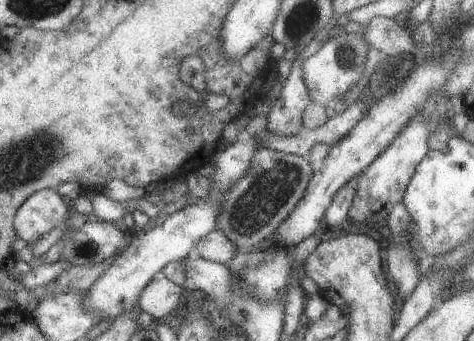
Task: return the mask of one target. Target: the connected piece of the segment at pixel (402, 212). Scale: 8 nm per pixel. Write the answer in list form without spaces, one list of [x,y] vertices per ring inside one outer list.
[[[402,200],[390,208],[384,224],[386,224],[386,230],[390,234],[394,234],[394,238],[396,238],[396,248],[388,250],[386,276],[392,282],[398,298],[404,302],[410,296],[410,292],[418,286],[418,272],[412,264],[412,256],[404,250],[404,246],[398,238],[400,234],[406,232],[406,226],[408,226],[408,216],[406,216],[406,208],[404,208]]]

